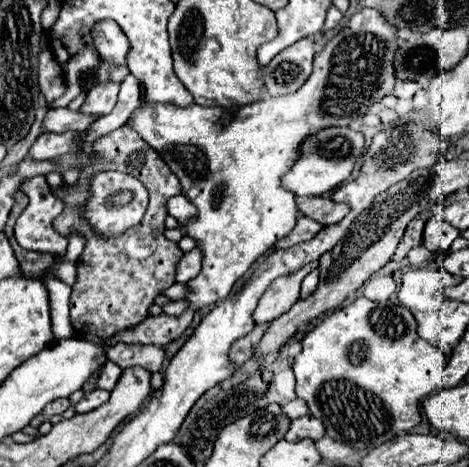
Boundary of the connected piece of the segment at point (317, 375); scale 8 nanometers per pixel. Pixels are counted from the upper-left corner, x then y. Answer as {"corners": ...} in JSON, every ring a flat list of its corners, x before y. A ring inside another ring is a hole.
{"corners":[[359,296,353,304,329,314,309,334,305,334,301,346,303,348,293,366,297,378,295,394,307,402,309,412,315,418,323,420,327,436,361,450,375,448,419,424,419,402,441,384,445,364,443,352,419,338,417,320,407,308,391,302,377,304,365,296]]}

